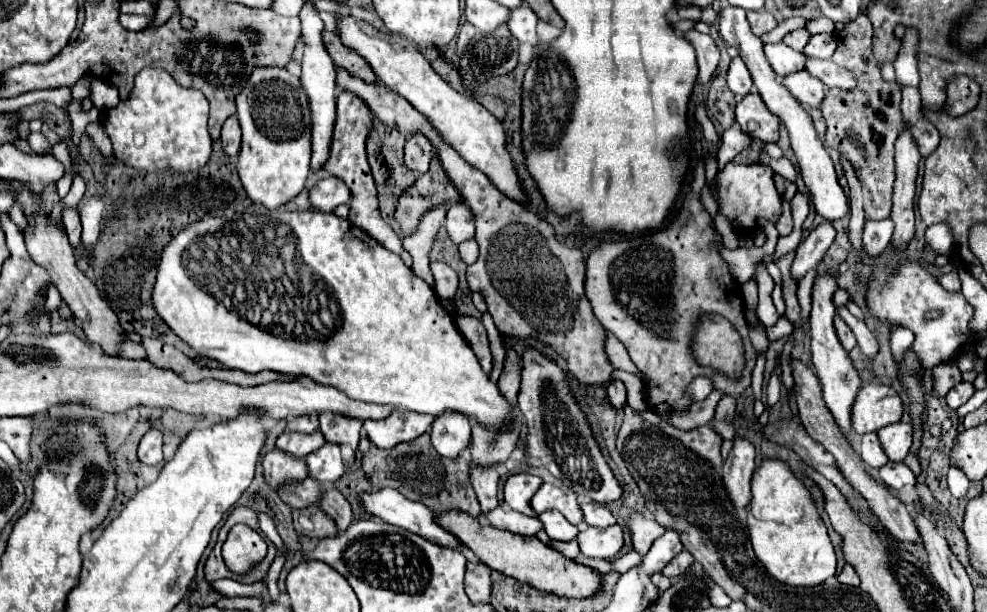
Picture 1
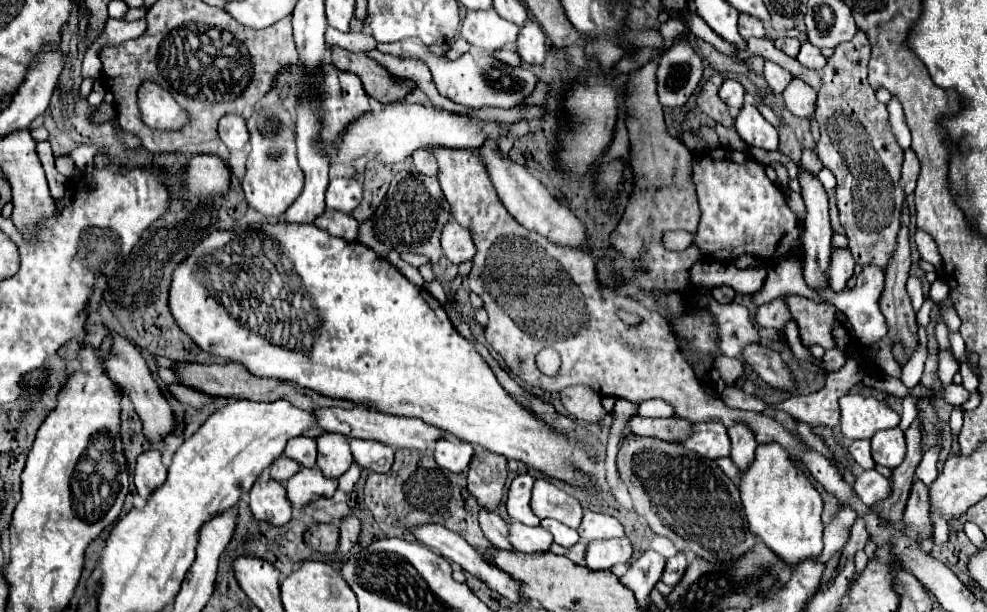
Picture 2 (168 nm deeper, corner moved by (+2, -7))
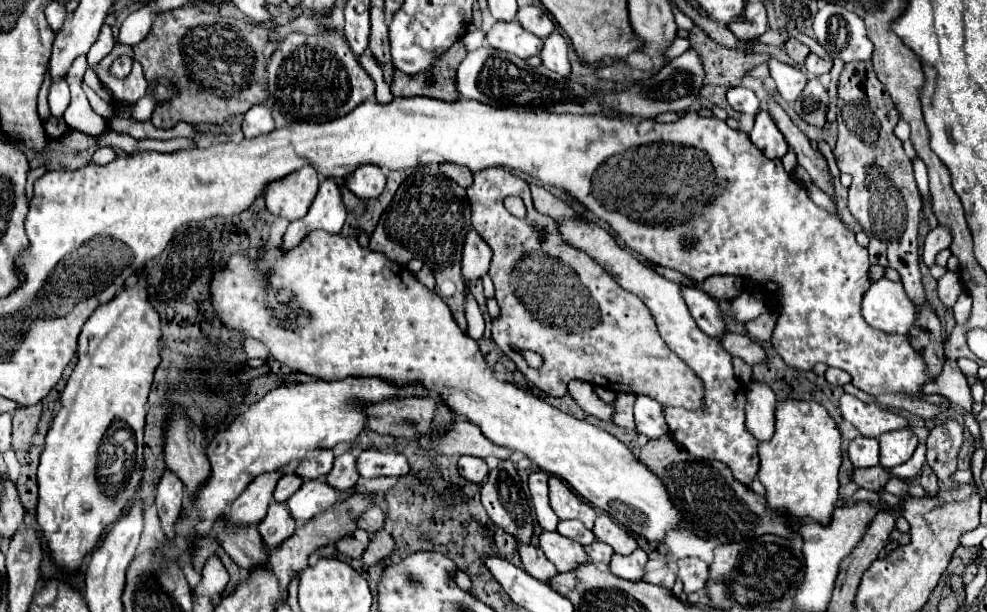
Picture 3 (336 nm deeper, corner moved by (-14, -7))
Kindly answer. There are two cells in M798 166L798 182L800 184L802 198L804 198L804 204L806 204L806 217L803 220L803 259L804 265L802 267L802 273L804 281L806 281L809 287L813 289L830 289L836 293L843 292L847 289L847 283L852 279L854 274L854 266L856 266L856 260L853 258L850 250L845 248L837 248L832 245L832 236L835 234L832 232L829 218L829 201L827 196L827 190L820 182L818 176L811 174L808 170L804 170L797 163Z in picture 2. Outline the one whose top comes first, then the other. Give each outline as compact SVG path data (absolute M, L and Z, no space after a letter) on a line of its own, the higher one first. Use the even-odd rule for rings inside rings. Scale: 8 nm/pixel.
M797 163L798 166L798 182L800 184L802 198L804 198L804 204L806 204L806 217L803 220L803 259L804 265L802 267L802 273L804 281L806 281L809 287L813 289L827 289L827 282L825 281L825 270L828 268L830 262L830 256L832 253L832 236L835 234L832 232L829 218L829 201L827 196L827 190L820 182L818 176L811 174L808 170L804 170Z
M833 247L828 268L825 270L827 289L836 293L847 289L847 283L852 279L856 263L847 247Z

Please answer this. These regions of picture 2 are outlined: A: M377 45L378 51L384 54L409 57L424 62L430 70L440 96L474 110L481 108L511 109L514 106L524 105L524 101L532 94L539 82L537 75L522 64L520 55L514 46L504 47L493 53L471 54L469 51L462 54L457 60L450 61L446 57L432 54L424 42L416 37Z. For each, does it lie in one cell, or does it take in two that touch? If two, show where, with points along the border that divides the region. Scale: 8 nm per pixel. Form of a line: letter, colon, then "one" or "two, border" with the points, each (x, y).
A: two, border (492, 54), (510, 65), (522, 65)

